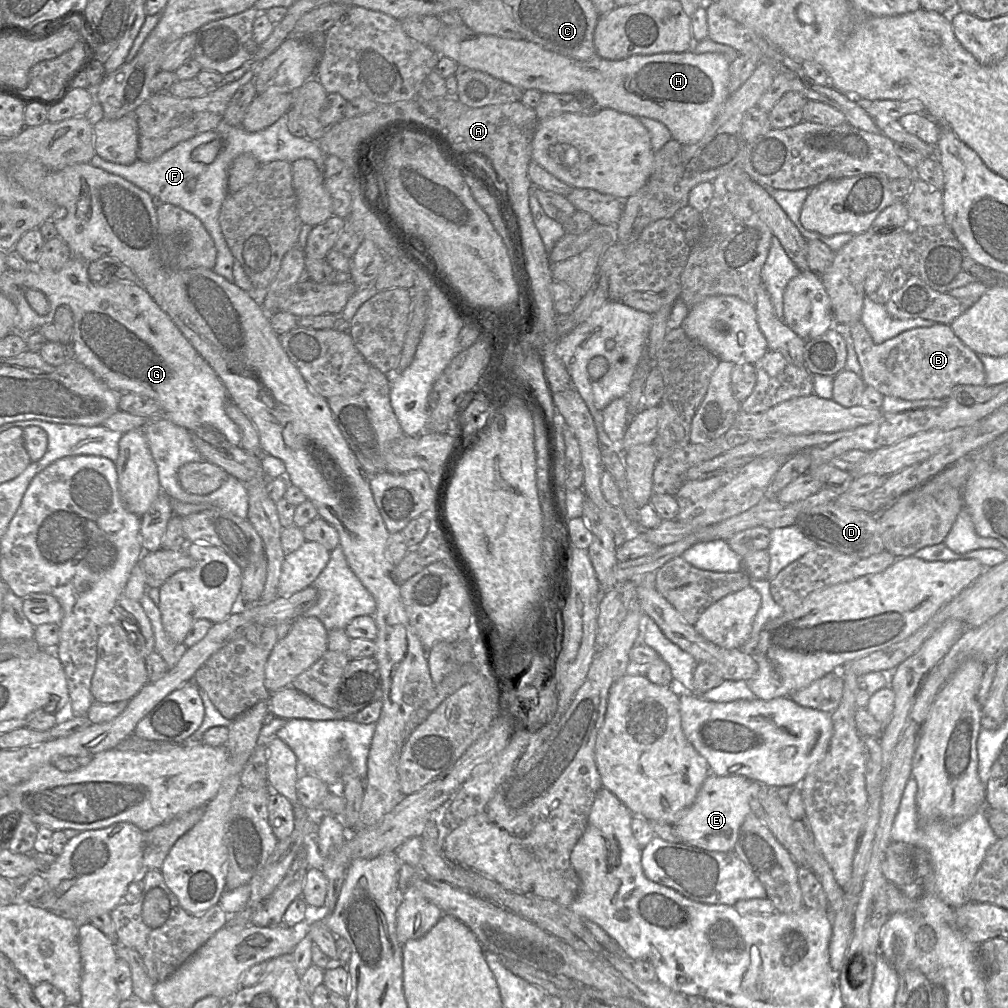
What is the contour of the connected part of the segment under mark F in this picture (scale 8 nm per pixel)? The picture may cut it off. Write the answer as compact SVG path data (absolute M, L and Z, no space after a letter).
M283 114L274 124L257 132L248 132L242 126L232 126L224 119L213 130L206 131L180 142L153 161L137 159L129 165L104 160L95 154L89 164L121 176L163 203L178 206L196 216L212 237L217 250L216 264L212 270L229 282L234 282L235 258L225 240L219 214L228 196L228 171L236 157L252 154L258 162L266 164L276 160L293 163L298 159L313 160L321 173L325 172L326 154L317 142L292 135L288 129L288 115Z

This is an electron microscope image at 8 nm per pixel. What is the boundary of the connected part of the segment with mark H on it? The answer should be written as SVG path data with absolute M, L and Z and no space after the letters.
M464 24L457 27L444 25L430 42L430 48L439 56L454 60L458 65L484 72L524 91L536 89L542 93L587 93L602 108L610 108L637 118L647 117L663 123L670 130L673 139L682 144L694 144L702 139L730 95L728 80L731 61L720 53L696 54L693 51L686 51L635 55L623 60L606 60L596 56L587 61L579 61L545 50L525 39L513 40L477 34Z

